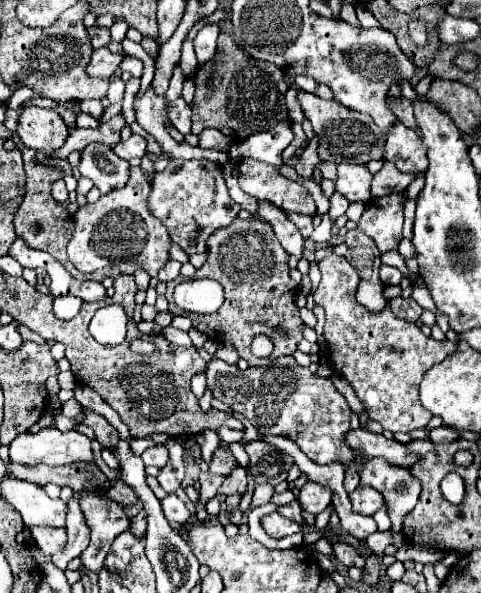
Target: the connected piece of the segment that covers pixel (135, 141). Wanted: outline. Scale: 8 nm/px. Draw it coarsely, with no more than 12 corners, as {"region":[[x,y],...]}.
{"region":[[142,135],[120,141],[114,153],[120,159],[142,159],[148,141]]}

